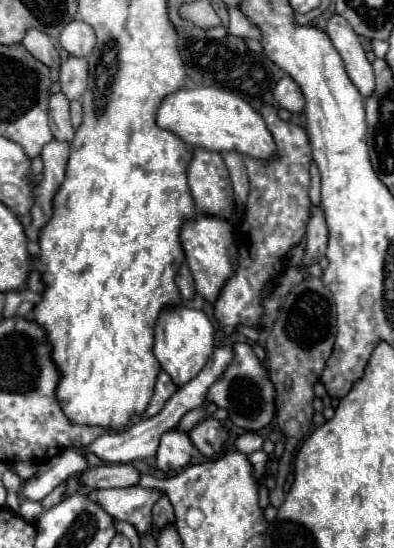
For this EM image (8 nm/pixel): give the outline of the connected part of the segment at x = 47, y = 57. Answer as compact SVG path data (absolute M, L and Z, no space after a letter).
M28 30L26 38L22 40L24 48L36 58L40 60L42 64L46 64L48 68L60 68L62 60L60 60L60 54L58 54L58 48L56 44L52 42L50 36L46 36L44 32L38 32L38 30Z

